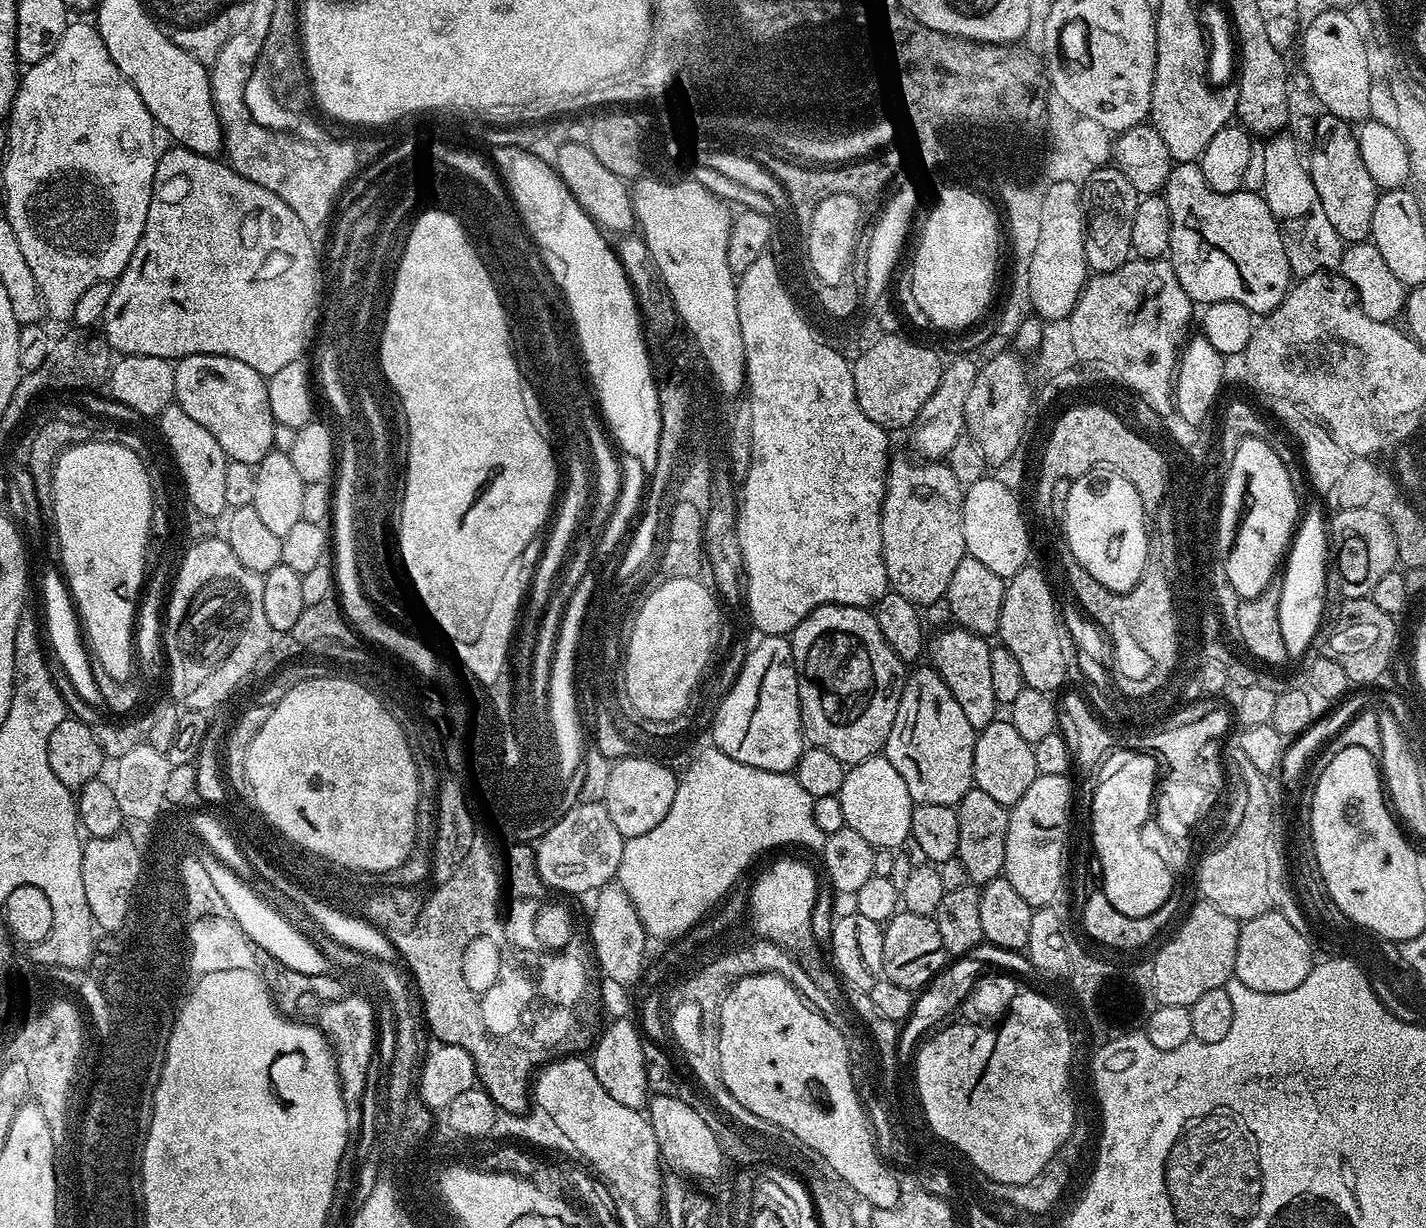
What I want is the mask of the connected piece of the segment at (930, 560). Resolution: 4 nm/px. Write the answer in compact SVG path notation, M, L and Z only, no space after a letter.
M893 459L888 466L884 505L880 511L882 558L886 562L889 589L902 594L902 598L906 598L911 604L927 606L947 597L950 578L954 578L954 569L966 554L962 534L965 489L954 478L947 463L912 460Z

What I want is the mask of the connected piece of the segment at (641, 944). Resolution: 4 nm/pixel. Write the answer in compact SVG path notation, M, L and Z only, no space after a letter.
M609 884L597 891L594 908L590 916L588 940L592 954L603 974L620 986L636 983L644 974L644 952L648 935L645 925L626 892L616 884Z

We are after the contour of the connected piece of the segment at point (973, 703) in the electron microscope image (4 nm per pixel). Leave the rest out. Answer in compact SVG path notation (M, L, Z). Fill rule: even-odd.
M959 626L945 627L937 631L936 637L931 637L927 645L926 652L932 660L931 667L936 669L946 682L950 694L958 698L958 706L962 706L970 726L974 729L981 729L991 724L998 716L998 705L994 698L994 686L990 679L990 654L992 648L989 641L977 632L967 632L965 628Z

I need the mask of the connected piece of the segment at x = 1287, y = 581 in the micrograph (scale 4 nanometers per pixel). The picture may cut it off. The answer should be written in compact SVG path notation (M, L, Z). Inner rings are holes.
M1312 504L1309 508L1307 505L1294 530L1280 578L1279 622L1283 645L1286 646L1289 657L1302 655L1319 635L1324 618L1322 612L1326 600L1329 567L1330 536L1327 517L1324 518L1324 512L1318 505Z

